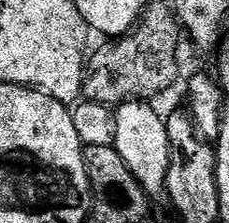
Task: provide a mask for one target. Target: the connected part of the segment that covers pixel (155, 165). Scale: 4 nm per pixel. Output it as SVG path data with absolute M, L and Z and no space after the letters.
M130 100L122 103L115 110L114 142L120 157L128 165L132 175L141 183L141 187L152 199L165 194L168 165L171 164L171 147L168 145L168 133L165 118L152 107L153 104L143 100Z

